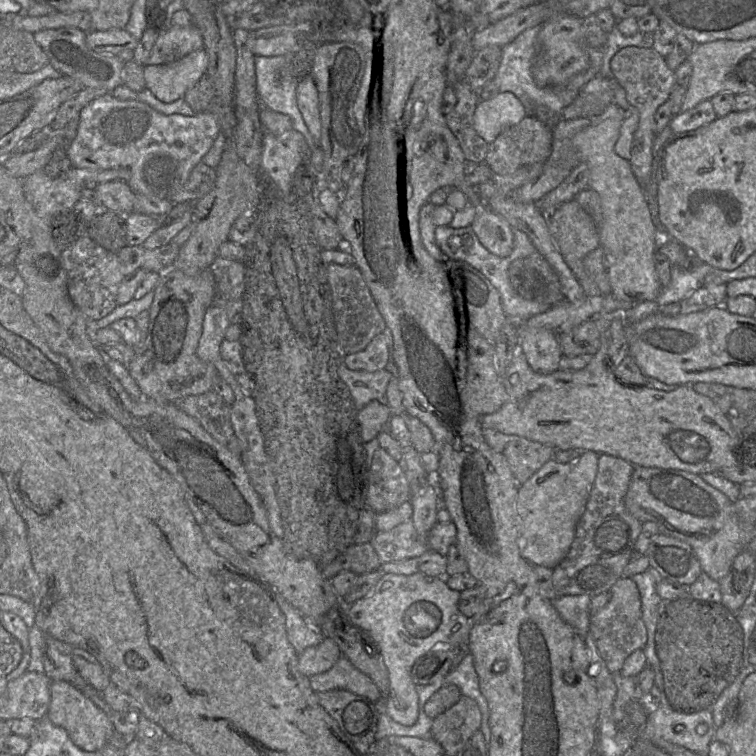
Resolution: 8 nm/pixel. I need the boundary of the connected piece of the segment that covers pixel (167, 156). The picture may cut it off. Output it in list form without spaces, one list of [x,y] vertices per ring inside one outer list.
[[[106,92],[99,97],[88,102],[80,111],[79,123],[75,137],[71,140],[66,149],[66,156],[69,160],[69,165],[80,169],[116,169],[116,168],[127,168],[130,171],[130,176],[125,181],[134,194],[142,194],[150,197],[156,197],[160,199],[168,199],[168,197],[178,190],[180,190],[189,178],[192,169],[202,161],[202,158],[211,149],[217,134],[220,132],[220,123],[215,115],[208,111],[194,113],[190,116],[182,114],[162,114],[148,104],[137,101],[137,100],[119,100],[115,98],[111,93]]]

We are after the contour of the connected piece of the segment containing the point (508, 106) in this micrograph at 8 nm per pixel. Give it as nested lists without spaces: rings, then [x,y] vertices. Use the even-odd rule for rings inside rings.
[[[500,92],[491,99],[478,102],[473,123],[476,132],[491,144],[504,130],[527,115],[528,111],[512,92]]]

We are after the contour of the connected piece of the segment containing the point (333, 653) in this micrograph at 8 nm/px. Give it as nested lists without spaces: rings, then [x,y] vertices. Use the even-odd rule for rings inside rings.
[[[324,637],[318,645],[307,647],[298,654],[297,668],[300,673],[310,677],[330,669],[341,656],[337,644]]]

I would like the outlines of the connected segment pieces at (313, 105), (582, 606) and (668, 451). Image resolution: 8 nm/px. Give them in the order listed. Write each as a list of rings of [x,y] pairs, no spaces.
[[[311,75],[297,80],[296,102],[310,134],[318,142],[321,135],[320,108],[318,92]]]
[[[566,595],[551,600],[561,618],[583,638],[590,629],[590,602],[588,595]]]
[[[602,318],[601,346],[598,352],[593,356],[591,362],[583,370],[574,371],[562,367],[550,374],[540,374],[531,368],[526,357],[522,353],[518,353],[504,375],[504,385],[508,394],[508,401],[497,412],[483,416],[483,430],[495,429],[507,435],[521,436],[528,440],[550,445],[557,451],[591,451],[597,453],[599,456],[604,454],[620,458],[634,467],[680,470],[699,476],[707,473],[719,473],[723,469],[738,465],[735,458],[735,450],[740,443],[740,438],[734,431],[730,421],[710,398],[698,394],[693,390],[692,386],[679,386],[671,392],[665,392],[656,390],[650,386],[623,384],[616,378],[614,372],[608,365],[609,322],[612,319],[613,318]]]

